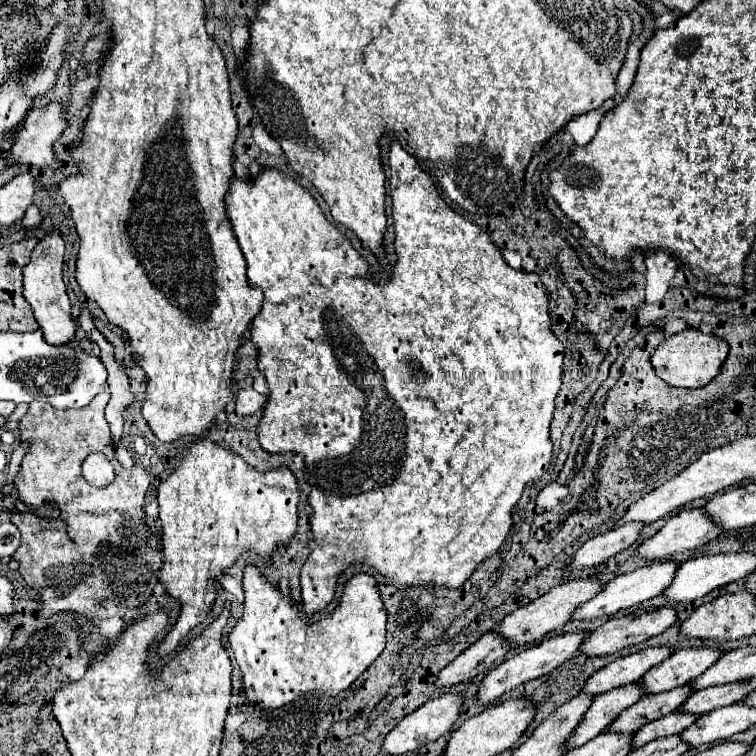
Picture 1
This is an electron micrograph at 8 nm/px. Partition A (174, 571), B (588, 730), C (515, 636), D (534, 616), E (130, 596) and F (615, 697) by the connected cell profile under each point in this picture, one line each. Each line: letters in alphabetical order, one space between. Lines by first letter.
A
B F
C D
E

